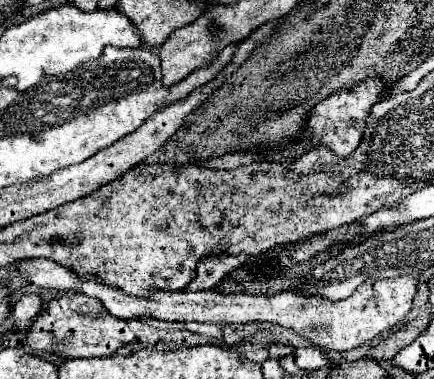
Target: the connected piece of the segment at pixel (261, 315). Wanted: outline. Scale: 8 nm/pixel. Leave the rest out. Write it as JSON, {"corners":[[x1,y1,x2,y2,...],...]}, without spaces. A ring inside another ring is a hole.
{"corners":[[36,258,36,260,24,260,16,264,20,274,28,278,36,286,52,288,52,290,64,290,64,292,82,292,88,296,96,296,102,300,102,304,108,308,110,314,118,318,136,318,136,316,150,316,158,320,180,320,180,322,276,322,282,328,290,328,306,338,314,346,326,348,330,352,344,352,358,348,362,344,372,342,378,334,388,332,394,328,400,320,408,316,412,310,412,300,416,294,418,278,414,276,400,276,400,278,382,278,382,280,364,280,360,288,354,290,352,296,344,300,324,300,324,296,316,294,304,294,304,292,280,292,274,296,248,296,248,294,216,294,216,292,168,292,168,290,156,290,148,292,150,296,128,296,126,292,120,292,116,286,108,286,104,282,96,280,82,280,76,272,72,272,66,266,60,266,58,262,50,258]]}

